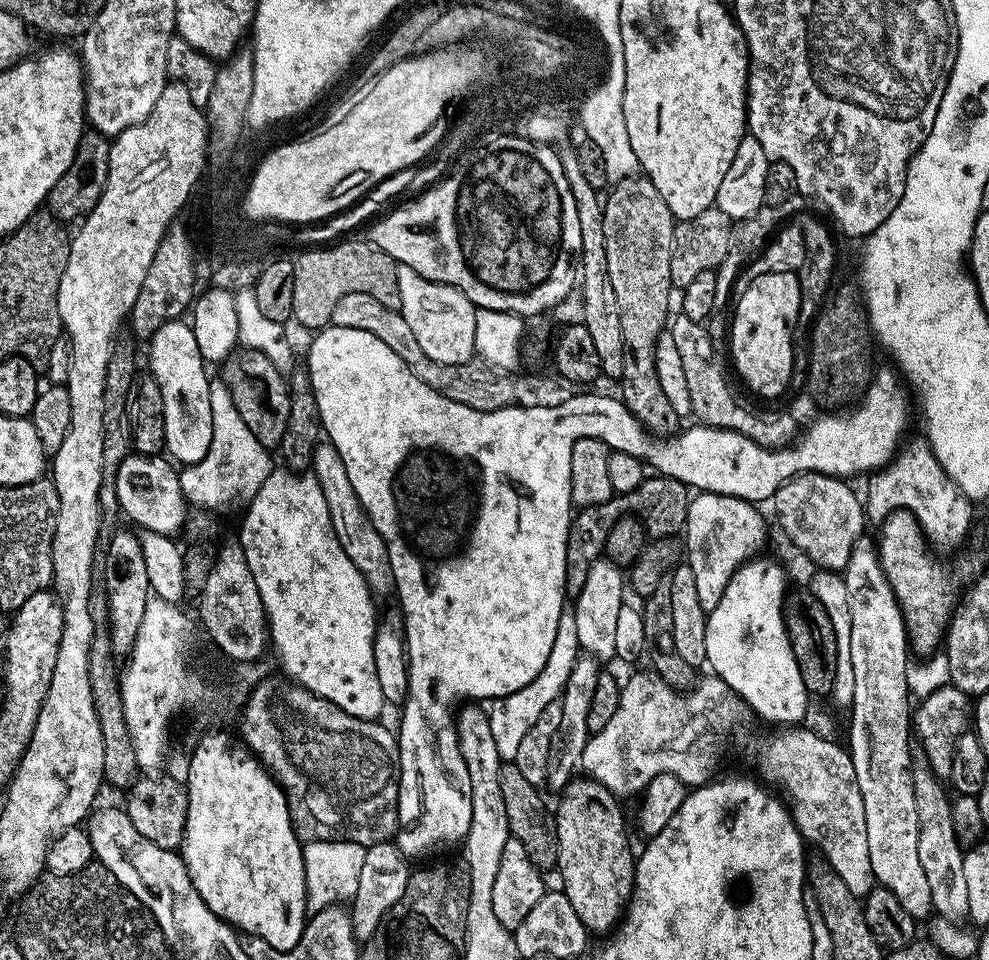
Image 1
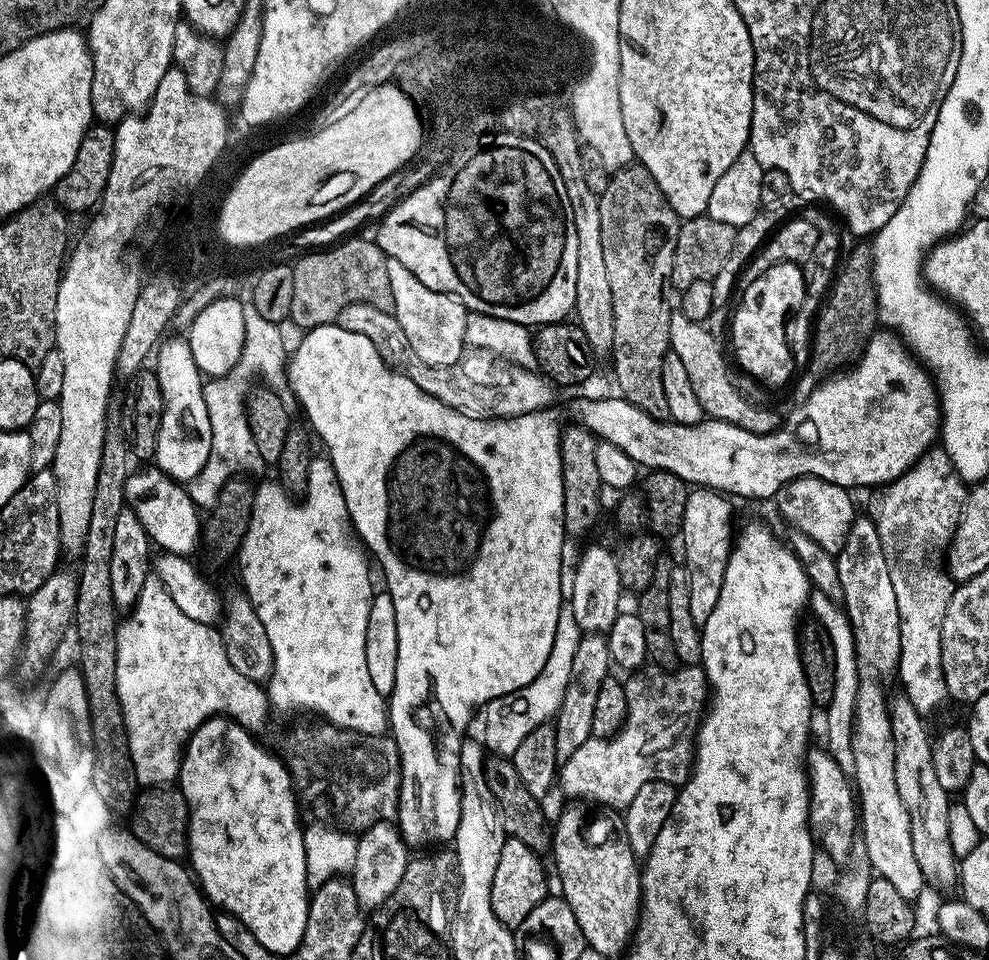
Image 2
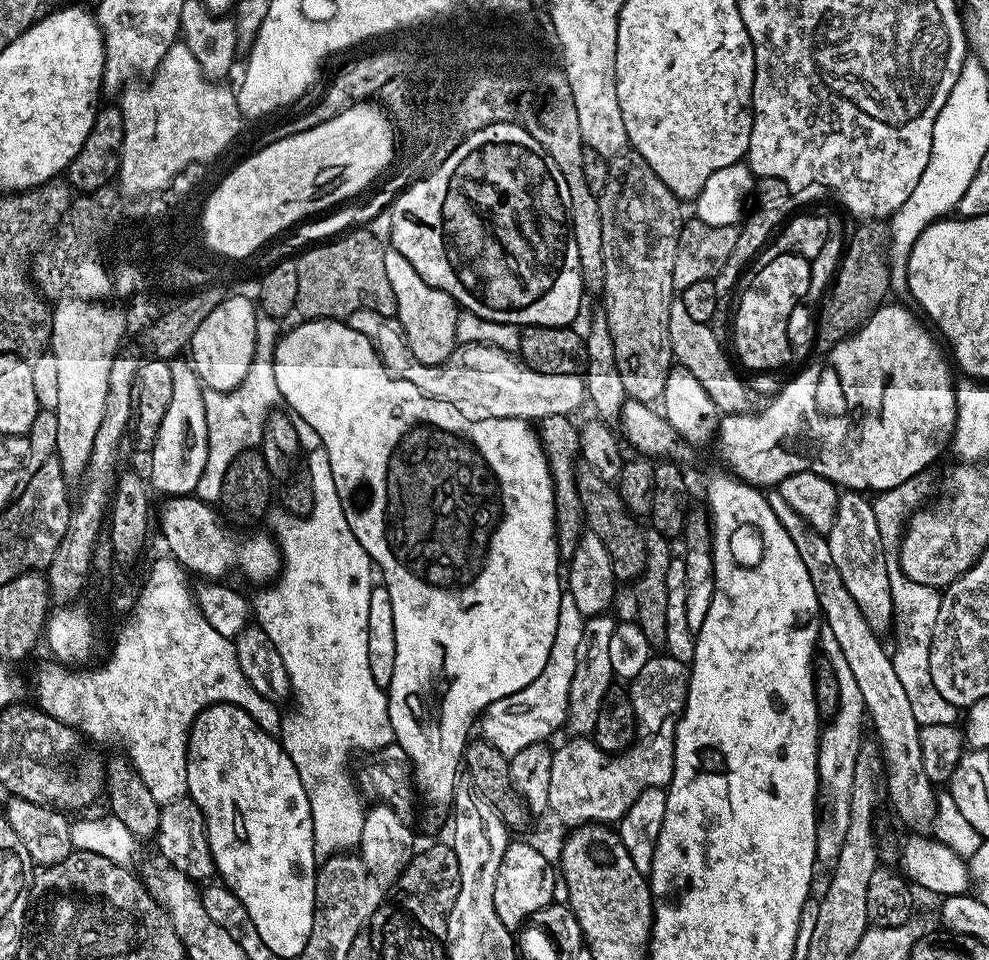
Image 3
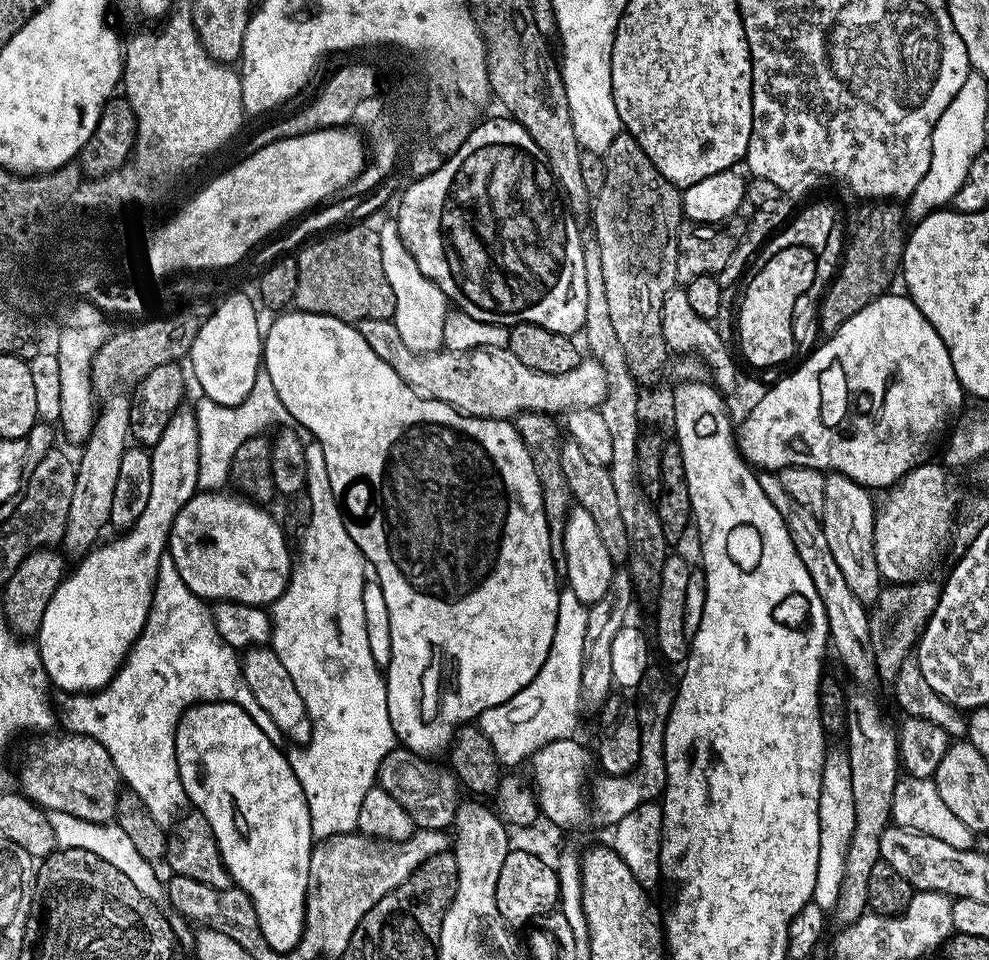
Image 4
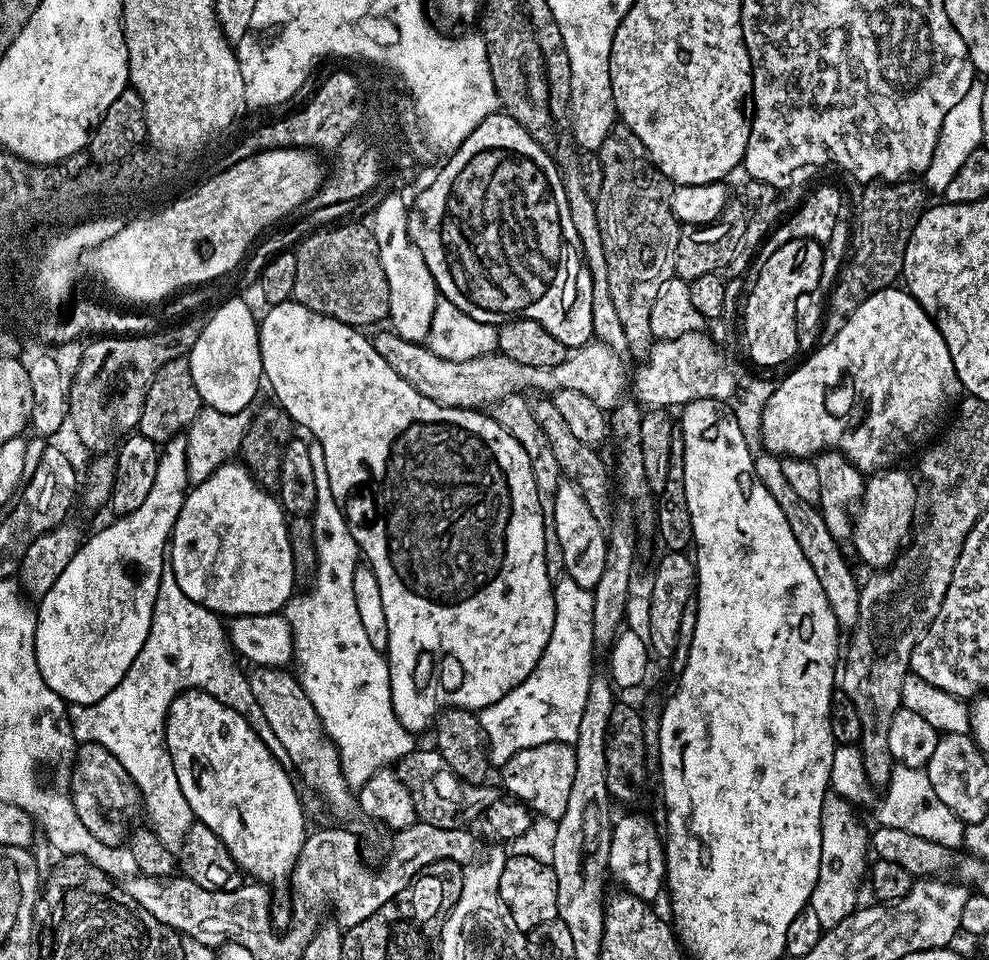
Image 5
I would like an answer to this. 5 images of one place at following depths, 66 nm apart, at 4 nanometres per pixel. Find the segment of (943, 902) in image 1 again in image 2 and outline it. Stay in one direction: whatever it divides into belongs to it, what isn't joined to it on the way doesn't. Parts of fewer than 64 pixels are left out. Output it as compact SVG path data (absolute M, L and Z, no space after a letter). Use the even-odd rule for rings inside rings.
M907 695L891 697L892 733L894 734L894 778L898 782L898 794L902 794L902 802L906 802L906 810L910 814L910 832L914 838L914 858L918 858L918 866L922 870L925 881L936 888L955 889L958 884L958 857L950 844L950 793L938 782L938 774L932 761L933 737L928 737L928 728L920 717L915 703Z

